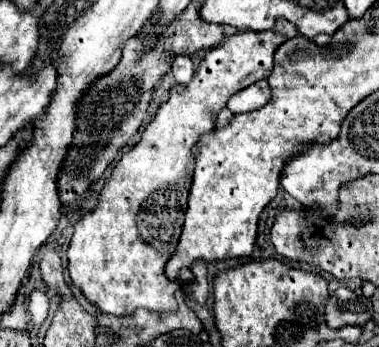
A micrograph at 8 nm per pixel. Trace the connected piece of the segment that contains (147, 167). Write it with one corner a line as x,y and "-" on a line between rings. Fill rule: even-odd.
277,19
275,27
269,31
235,33
225,39
217,49
213,47
211,51
207,51
197,73
193,75
193,81
185,87
175,85
171,89
169,99
159,107
155,119
143,131
141,141
115,165
115,171
105,183
95,209
75,225
75,233
67,249
69,277
97,311
117,317
133,315
137,309
149,309
159,313
177,311
175,291
181,289
185,283
193,283
195,277
191,271
187,271
187,277
181,275
179,281
171,281
165,275
165,265
171,259
183,229
187,191
191,185
191,147
197,145
203,135
215,131
217,115
227,105
229,97
269,75
273,67
275,49
295,35
297,27
285,23
285,19

